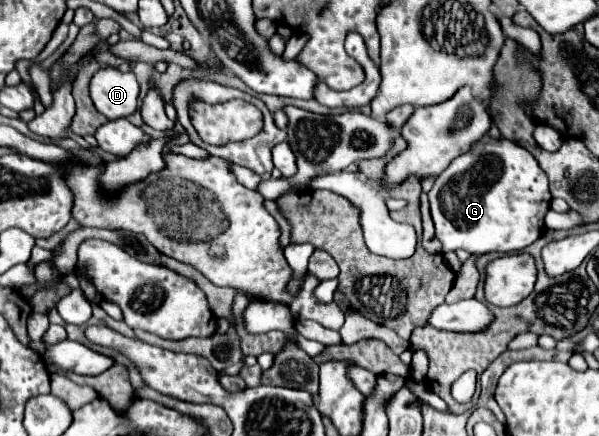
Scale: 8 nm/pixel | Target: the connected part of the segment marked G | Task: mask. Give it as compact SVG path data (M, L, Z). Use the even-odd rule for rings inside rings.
M482 137L472 149L472 153L464 153L456 157L448 169L444 169L434 181L430 197L430 211L436 225L436 237L442 243L442 251L458 251L464 249L468 253L514 253L522 251L522 247L532 245L544 233L544 217L550 209L550 191L548 177L540 169L538 161L524 147L510 143L508 139L490 139Z

